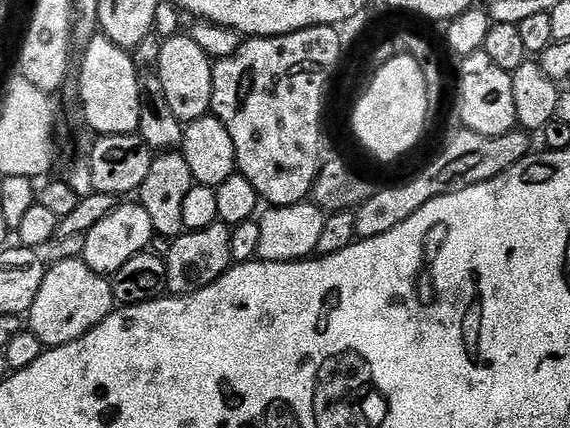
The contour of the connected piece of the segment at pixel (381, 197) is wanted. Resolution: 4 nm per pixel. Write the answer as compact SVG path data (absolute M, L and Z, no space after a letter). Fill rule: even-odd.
M457 130L449 140L449 145L426 166L422 172L414 174L410 180L402 184L393 184L390 188L378 187L367 202L363 202L355 212L355 230L362 240L379 238L379 234L387 234L387 230L395 230L399 222L407 222L415 210L423 210L427 202L439 198L448 192L457 192L460 188L475 186L479 182L487 182L499 174L506 172L515 162L530 155L530 133L514 130L498 136L484 136L468 130Z

